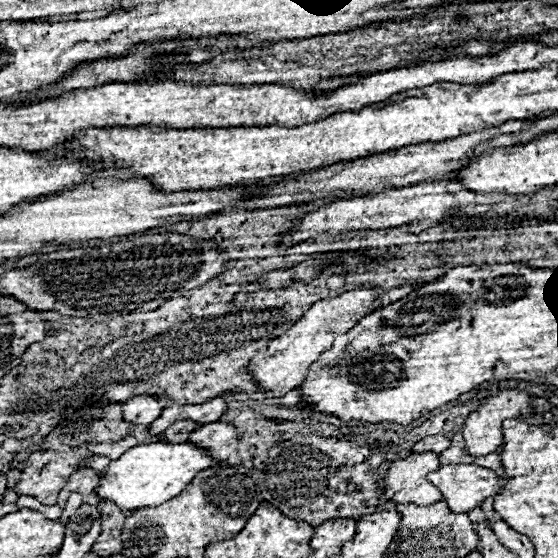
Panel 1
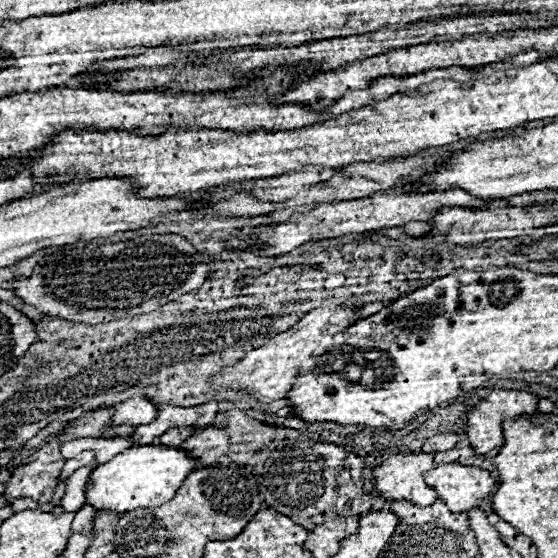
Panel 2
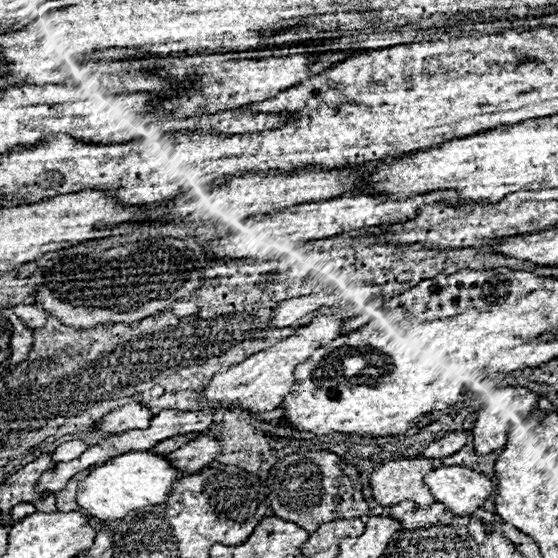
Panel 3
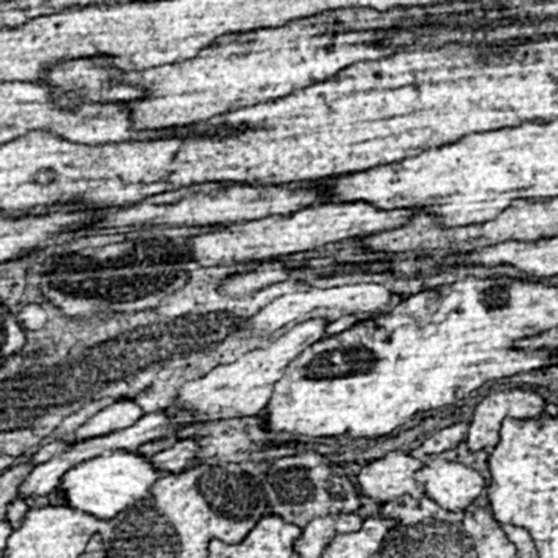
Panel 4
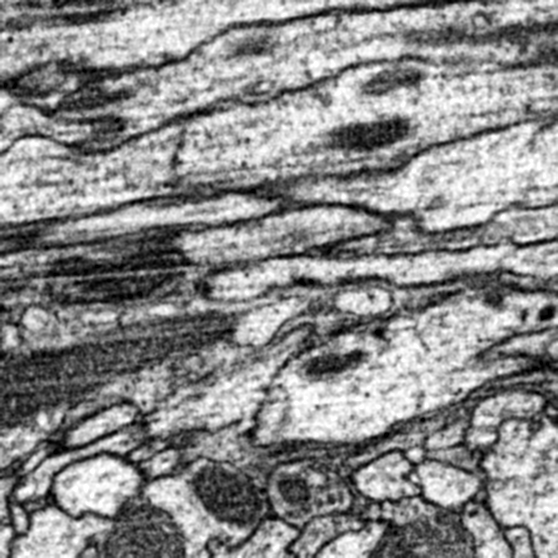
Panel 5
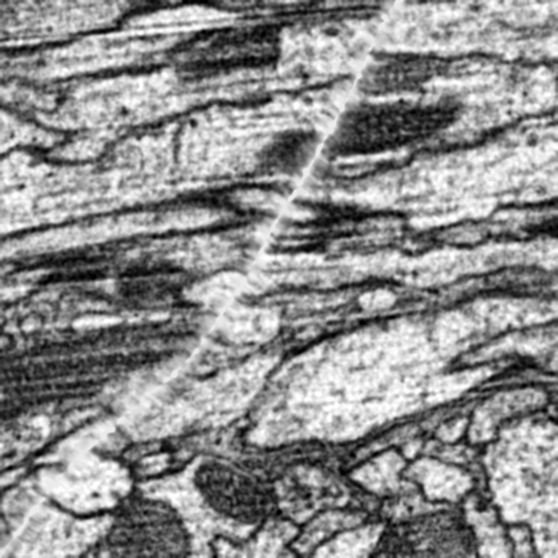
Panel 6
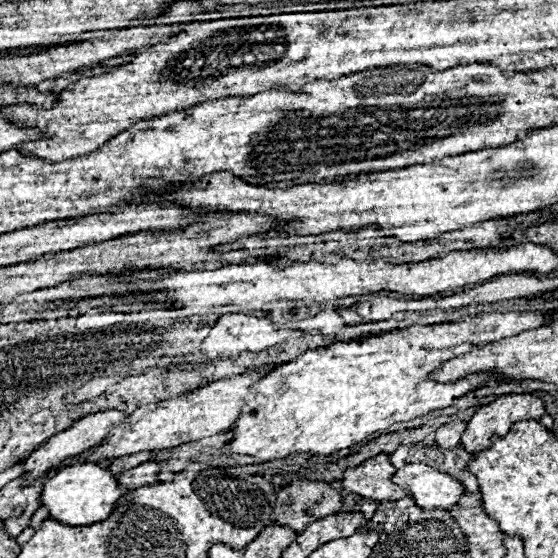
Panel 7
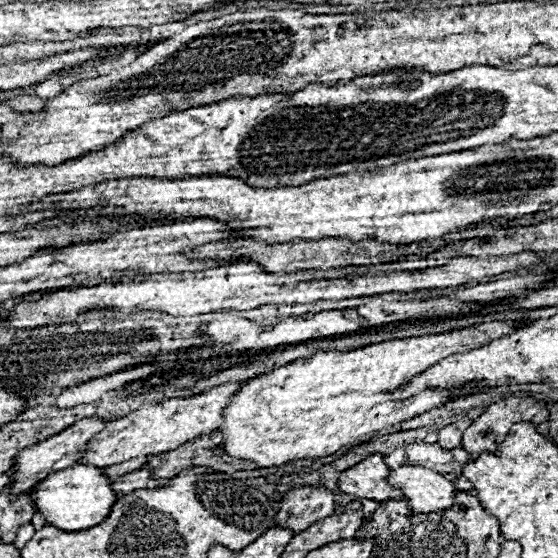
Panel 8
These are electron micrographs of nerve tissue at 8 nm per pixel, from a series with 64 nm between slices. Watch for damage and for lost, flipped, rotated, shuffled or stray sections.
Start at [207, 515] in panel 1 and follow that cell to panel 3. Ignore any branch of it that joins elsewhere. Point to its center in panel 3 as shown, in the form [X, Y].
[161, 540]

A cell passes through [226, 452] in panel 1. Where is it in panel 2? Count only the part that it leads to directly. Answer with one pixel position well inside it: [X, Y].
[207, 447]

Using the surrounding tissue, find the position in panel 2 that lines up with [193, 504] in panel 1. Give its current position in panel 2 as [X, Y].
[193, 504]

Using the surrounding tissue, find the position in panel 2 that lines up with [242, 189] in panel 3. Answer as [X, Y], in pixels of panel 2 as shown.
[246, 193]

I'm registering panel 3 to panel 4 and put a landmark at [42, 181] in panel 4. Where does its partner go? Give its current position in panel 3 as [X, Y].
[46, 185]

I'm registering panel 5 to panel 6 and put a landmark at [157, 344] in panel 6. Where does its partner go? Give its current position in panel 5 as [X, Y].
[161, 339]

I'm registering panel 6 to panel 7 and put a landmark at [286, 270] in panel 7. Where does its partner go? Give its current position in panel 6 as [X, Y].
[290, 265]

